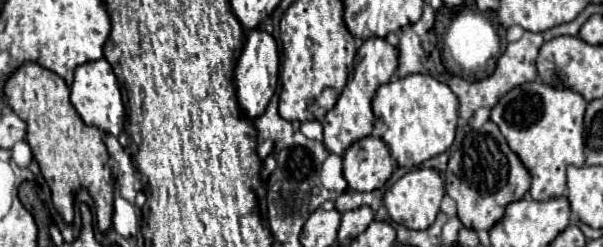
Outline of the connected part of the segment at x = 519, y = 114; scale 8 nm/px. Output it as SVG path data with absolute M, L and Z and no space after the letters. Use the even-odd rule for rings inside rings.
M525 83L509 91L491 111L491 121L501 129L511 151L531 175L529 195L535 201L563 197L567 191L565 171L569 165L583 167L583 113L585 99L569 89L553 89L543 83Z

